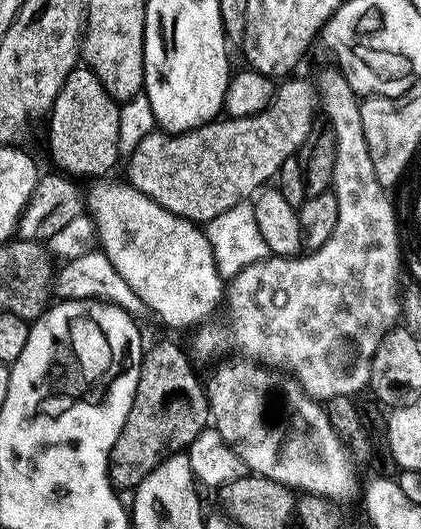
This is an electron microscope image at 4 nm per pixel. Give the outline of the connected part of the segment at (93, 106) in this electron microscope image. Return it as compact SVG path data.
M77 67L69 71L55 105L49 114L51 130L47 141L51 144L51 157L64 174L72 178L99 177L107 173L121 157L119 151L120 102L105 91L101 79L91 69Z

